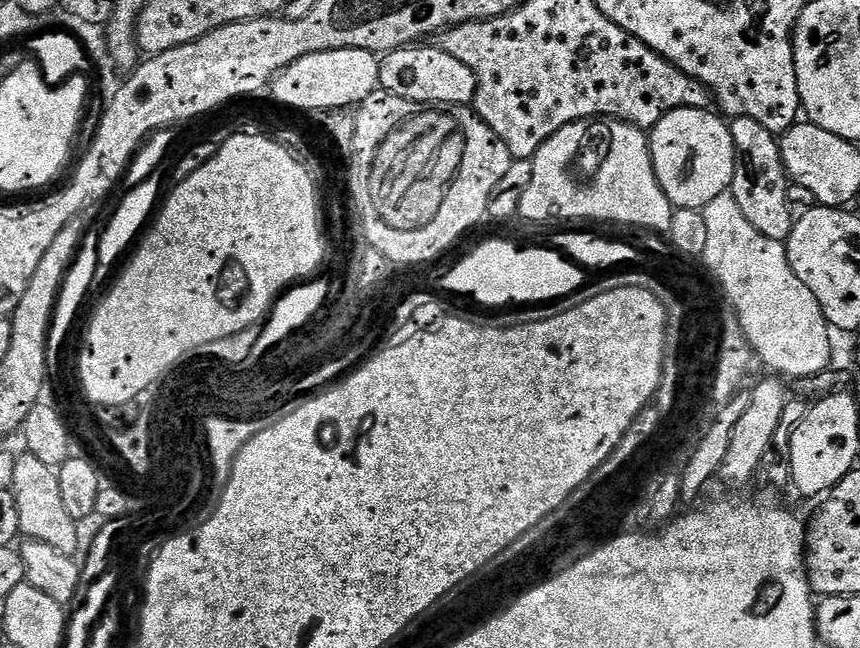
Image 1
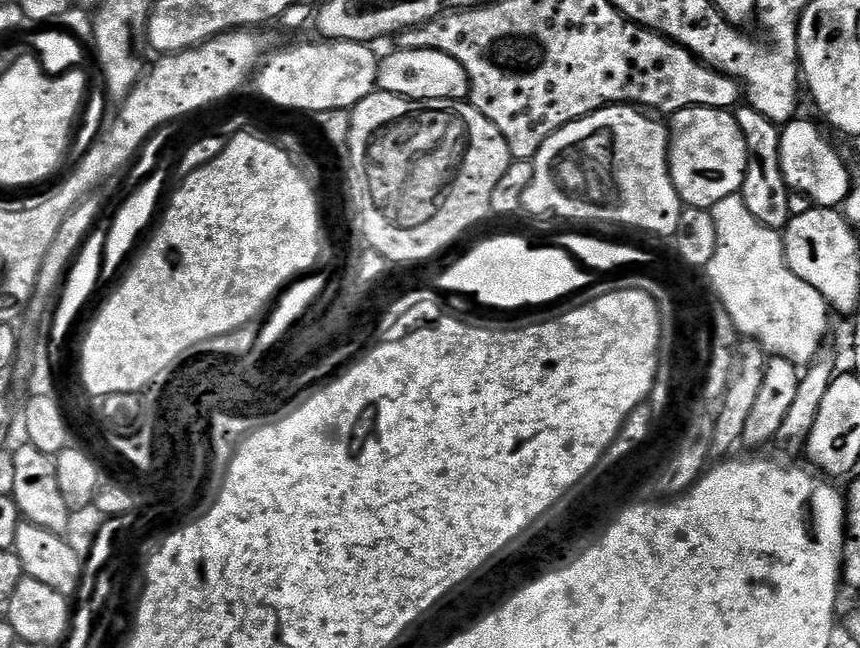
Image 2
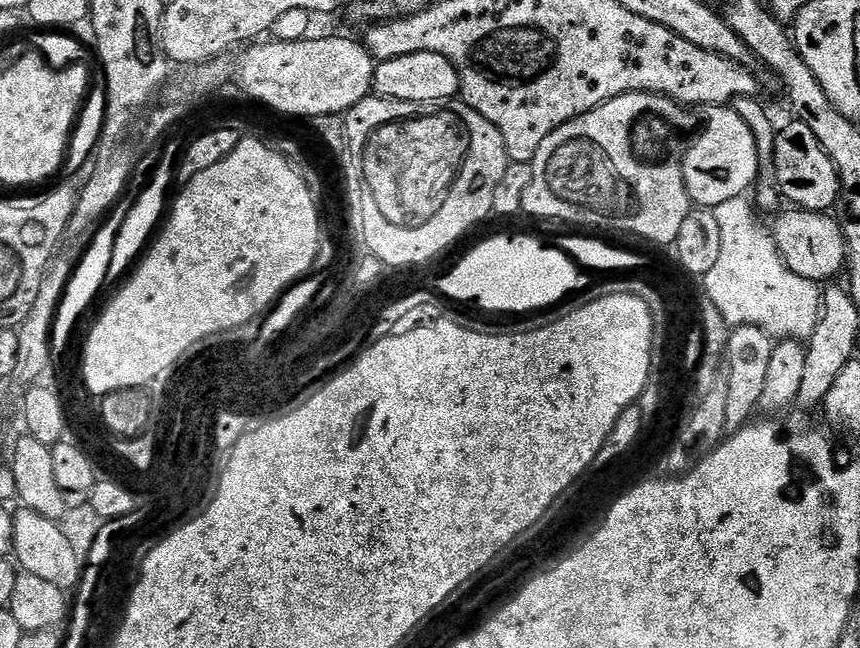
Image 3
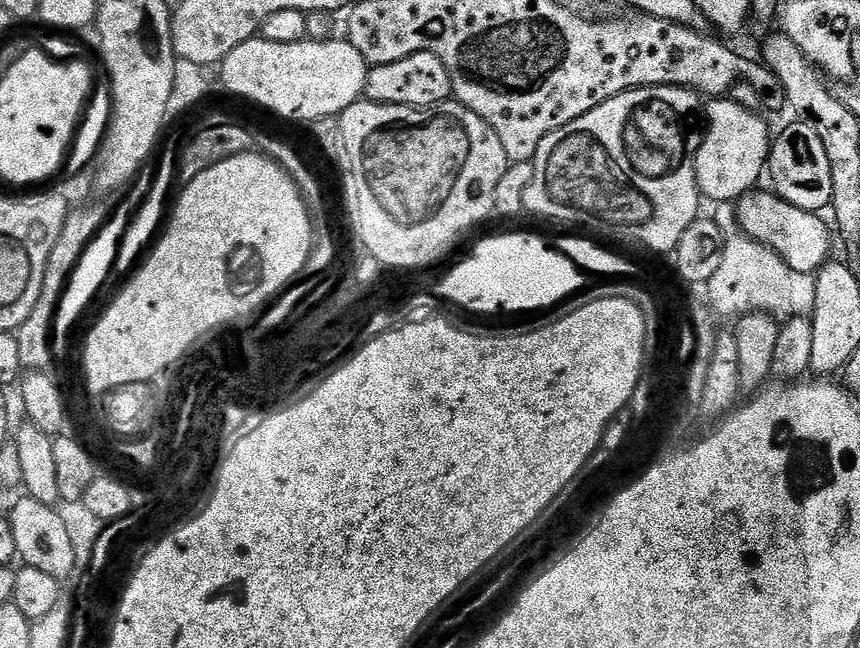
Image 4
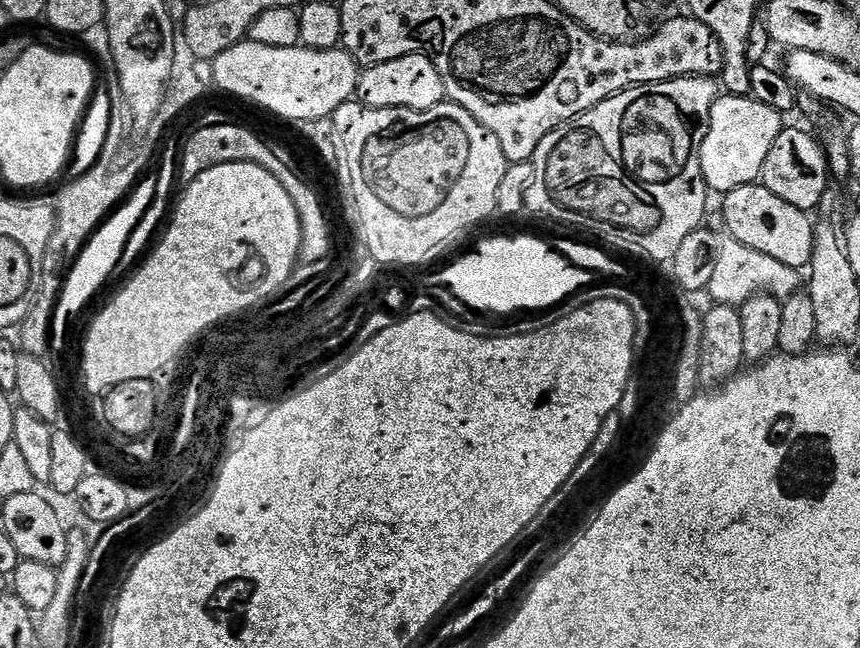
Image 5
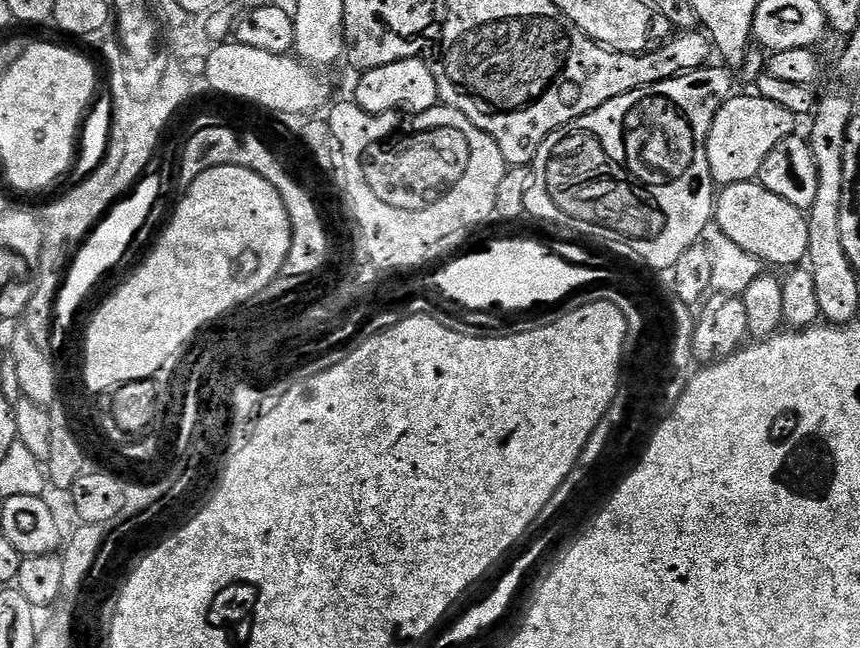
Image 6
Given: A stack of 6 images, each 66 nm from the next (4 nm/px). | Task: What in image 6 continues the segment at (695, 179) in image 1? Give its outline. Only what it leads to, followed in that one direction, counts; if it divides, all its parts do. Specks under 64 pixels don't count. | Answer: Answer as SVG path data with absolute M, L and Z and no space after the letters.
M763 94L729 96L710 126L708 157L713 181L720 186L755 181L762 170L762 162L766 162L766 154L770 154L778 142L797 131L792 114L792 108L778 106L778 102L767 100Z

